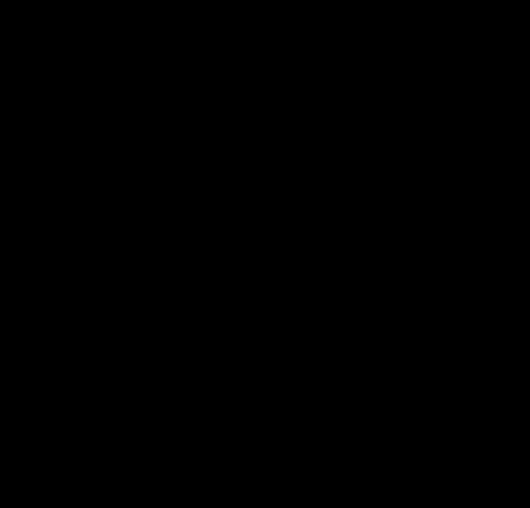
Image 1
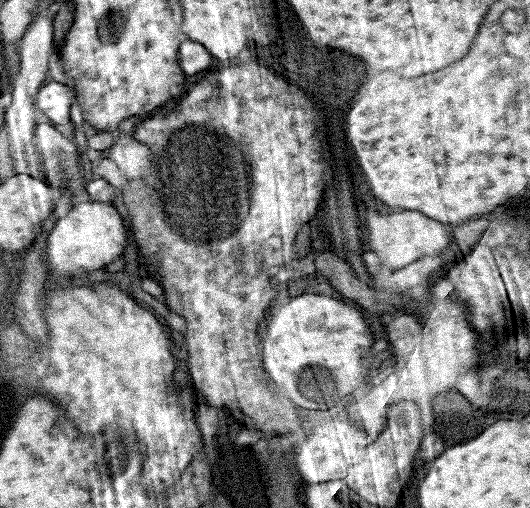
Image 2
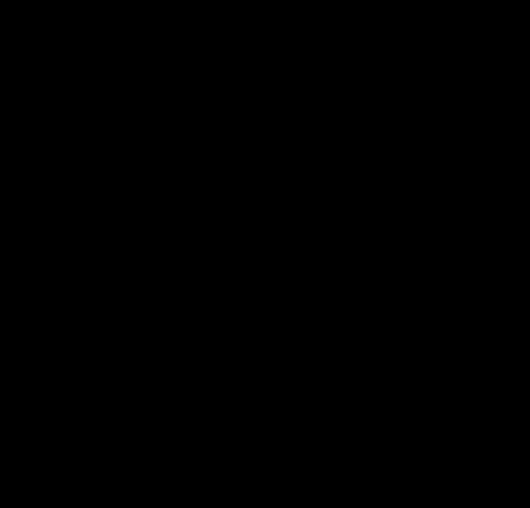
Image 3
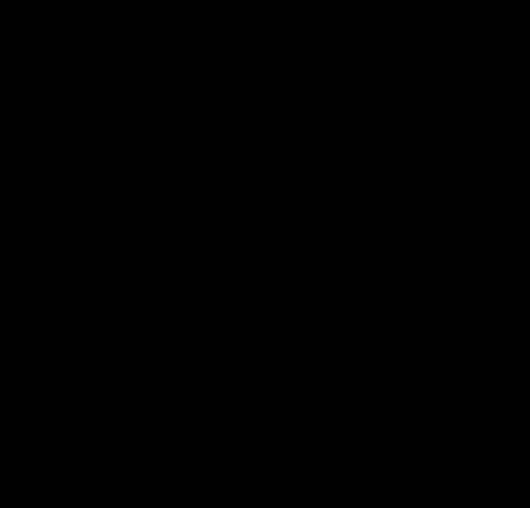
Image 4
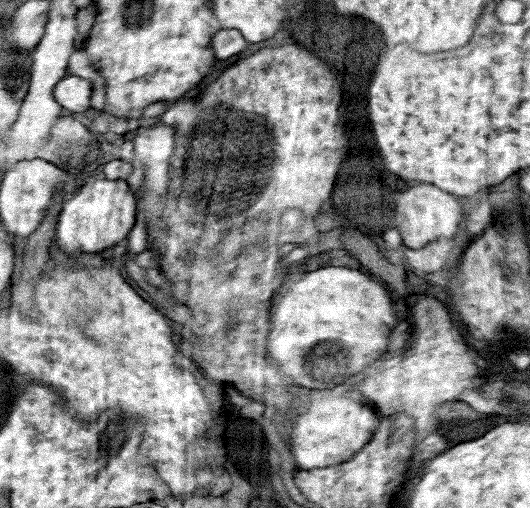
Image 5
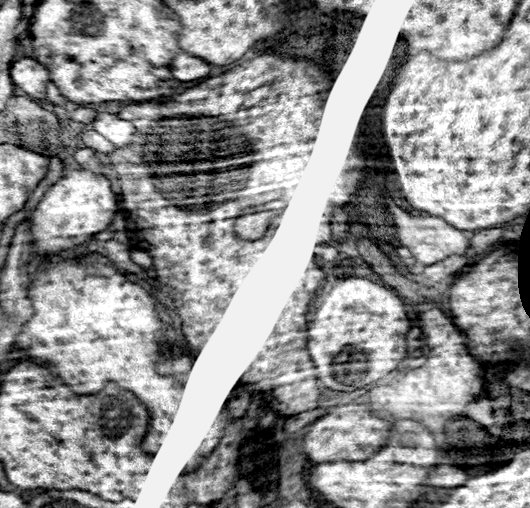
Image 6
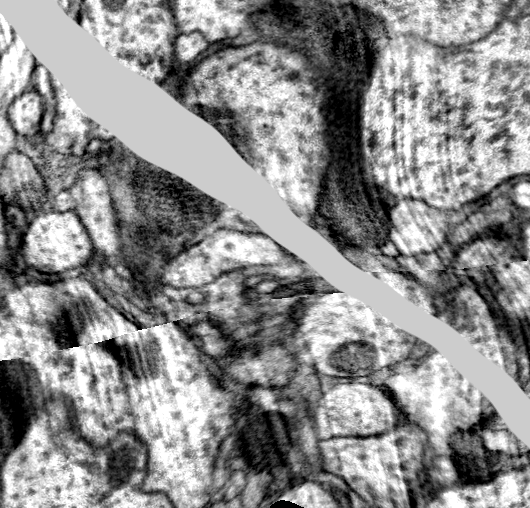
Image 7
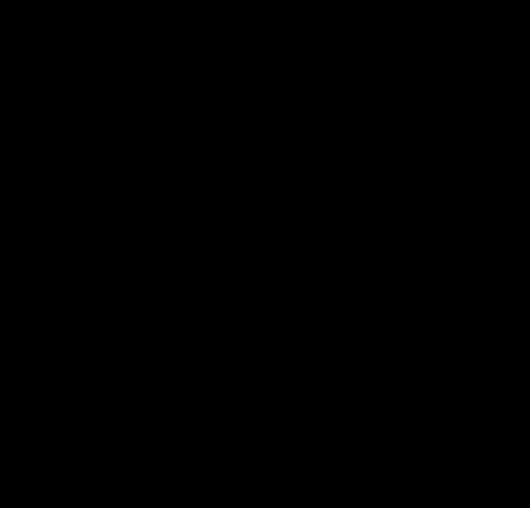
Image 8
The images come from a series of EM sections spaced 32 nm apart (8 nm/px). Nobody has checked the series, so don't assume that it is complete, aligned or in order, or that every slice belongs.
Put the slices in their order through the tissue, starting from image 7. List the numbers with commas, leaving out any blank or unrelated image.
7, 5, 2, 6

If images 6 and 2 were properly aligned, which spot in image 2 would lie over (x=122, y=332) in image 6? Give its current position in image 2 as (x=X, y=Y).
(x=132, y=361)

